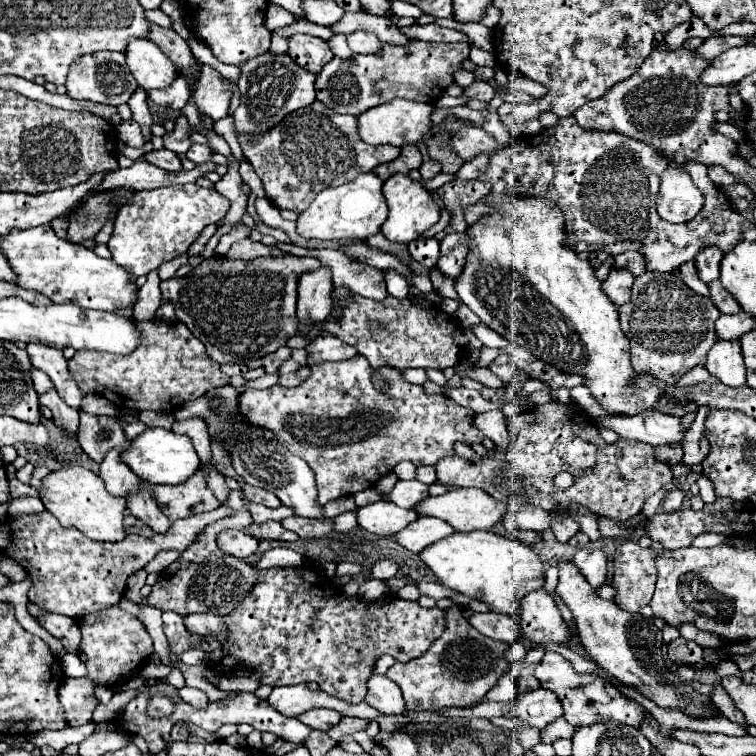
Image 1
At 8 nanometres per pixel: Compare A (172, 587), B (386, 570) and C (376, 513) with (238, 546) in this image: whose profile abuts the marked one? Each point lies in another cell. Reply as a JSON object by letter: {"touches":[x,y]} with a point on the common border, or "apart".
{"A":{"touches":[221,548]},"B":"apart","C":"apart"}

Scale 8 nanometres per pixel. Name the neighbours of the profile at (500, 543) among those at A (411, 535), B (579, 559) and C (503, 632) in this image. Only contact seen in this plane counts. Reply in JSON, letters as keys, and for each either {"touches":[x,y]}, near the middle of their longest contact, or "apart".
{"A":{"touches":[437,542]},"B":"apart","C":{"touches":[503,613]}}

